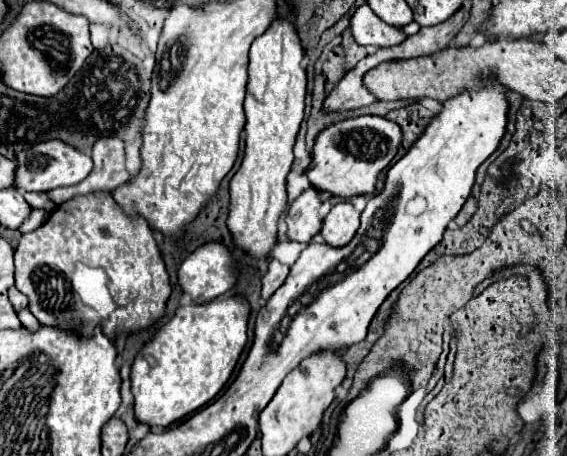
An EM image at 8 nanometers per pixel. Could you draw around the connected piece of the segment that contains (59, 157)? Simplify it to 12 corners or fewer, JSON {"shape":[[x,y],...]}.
{"shape":[[60,139],[20,151],[16,187],[52,191],[92,173],[92,159]]}

